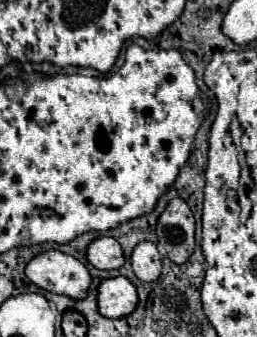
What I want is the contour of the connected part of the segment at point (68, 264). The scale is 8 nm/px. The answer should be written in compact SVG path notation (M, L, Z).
M58 249L34 255L26 265L26 277L46 291L76 299L84 297L90 285L88 269L78 259Z

